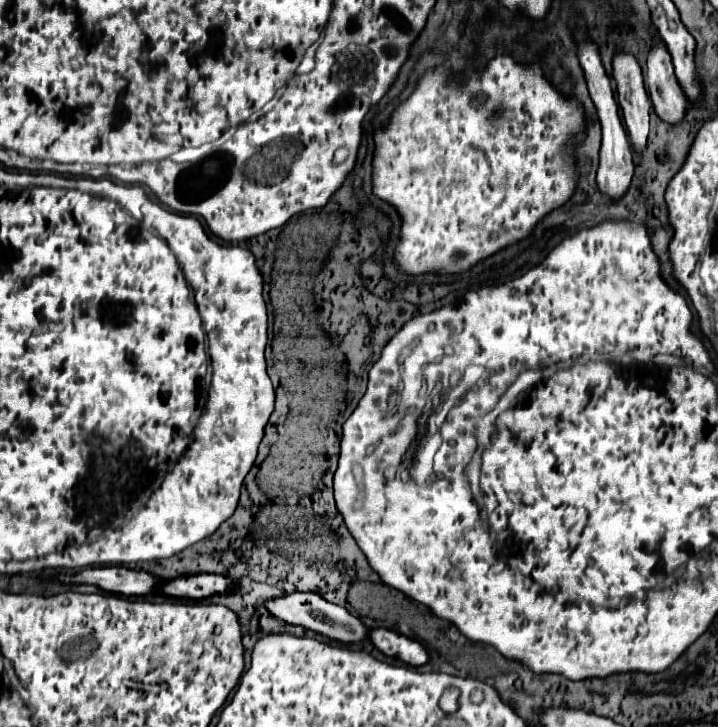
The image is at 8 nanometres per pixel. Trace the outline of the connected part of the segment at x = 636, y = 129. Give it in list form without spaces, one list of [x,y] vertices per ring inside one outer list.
[[[615,53],[613,57],[613,81],[617,85],[619,105],[629,131],[631,145],[637,153],[643,151],[649,133],[651,99],[647,97],[643,75],[637,59],[629,53]]]

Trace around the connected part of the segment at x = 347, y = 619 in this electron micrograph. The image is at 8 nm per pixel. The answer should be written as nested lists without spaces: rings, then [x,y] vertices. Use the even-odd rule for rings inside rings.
[[[291,593],[291,595],[283,595],[283,597],[275,597],[275,599],[267,599],[265,601],[265,609],[269,611],[269,615],[273,615],[277,621],[281,623],[289,623],[289,625],[303,625],[305,629],[311,629],[315,633],[321,633],[329,639],[335,641],[343,641],[343,643],[357,643],[367,639],[367,627],[353,617],[349,611],[345,611],[339,605],[333,605],[329,601],[325,601],[321,595],[317,593]]]

